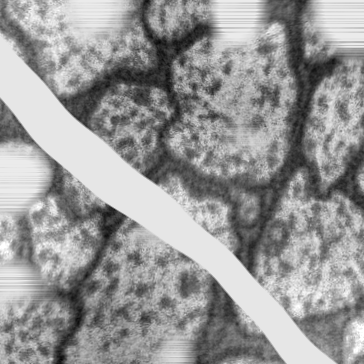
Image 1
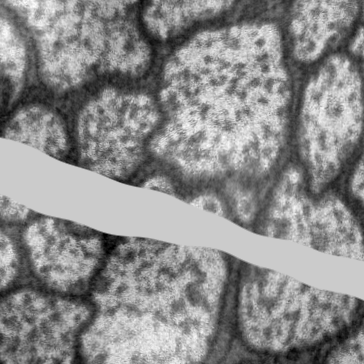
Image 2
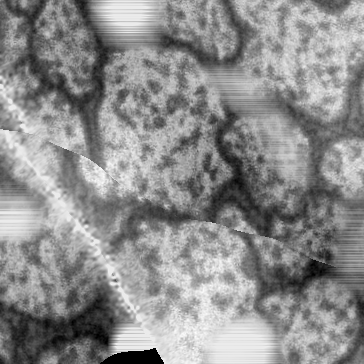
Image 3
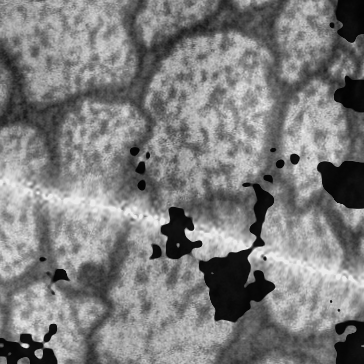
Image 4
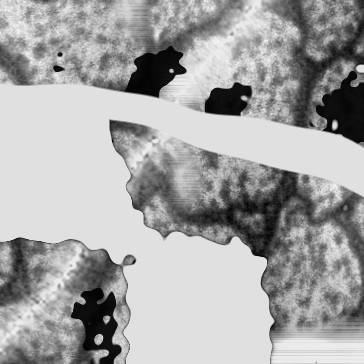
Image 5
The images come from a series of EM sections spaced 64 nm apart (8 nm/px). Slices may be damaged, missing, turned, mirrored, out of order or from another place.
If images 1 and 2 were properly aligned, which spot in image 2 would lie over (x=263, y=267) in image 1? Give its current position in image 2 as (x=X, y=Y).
(x=245, y=298)

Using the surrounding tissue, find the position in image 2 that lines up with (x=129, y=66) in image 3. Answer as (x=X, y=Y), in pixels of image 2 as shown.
(x=257, y=41)

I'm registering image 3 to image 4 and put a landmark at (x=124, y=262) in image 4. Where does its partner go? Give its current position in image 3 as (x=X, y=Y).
(x=244, y=261)

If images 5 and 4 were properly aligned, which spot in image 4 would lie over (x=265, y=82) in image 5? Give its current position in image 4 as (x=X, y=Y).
(x=239, y=108)

